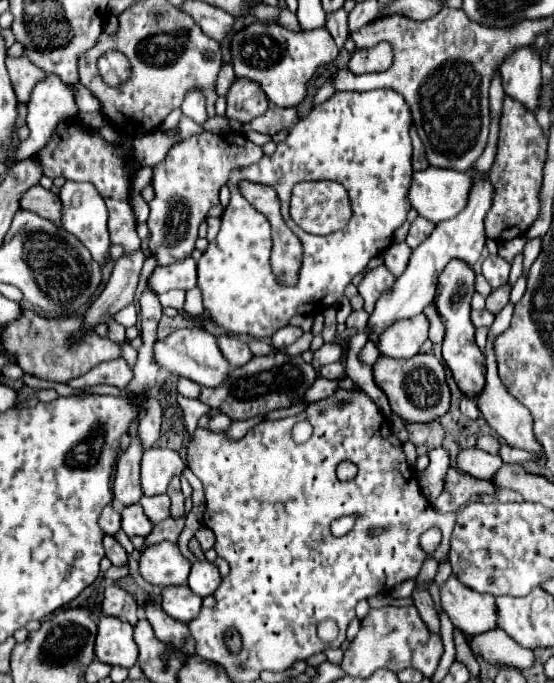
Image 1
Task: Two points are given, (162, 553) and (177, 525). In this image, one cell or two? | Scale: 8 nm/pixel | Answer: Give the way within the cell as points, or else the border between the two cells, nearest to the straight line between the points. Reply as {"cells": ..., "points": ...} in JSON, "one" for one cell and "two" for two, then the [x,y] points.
{"cells":"two","points":[[141,553],[143,553],[147,548],[150,548],[155,544],[163,543],[164,541],[168,541],[168,543],[177,543]]}

